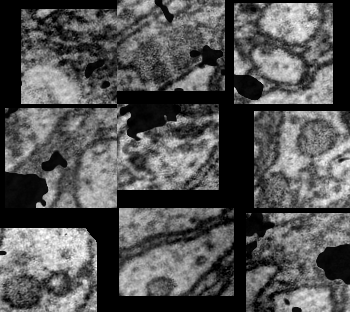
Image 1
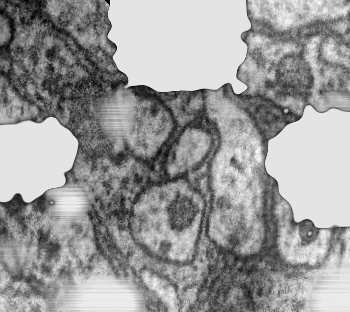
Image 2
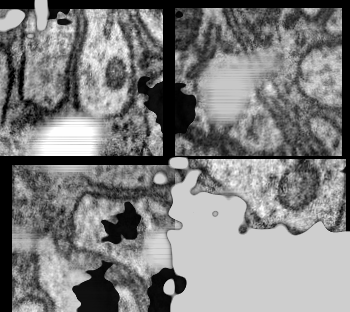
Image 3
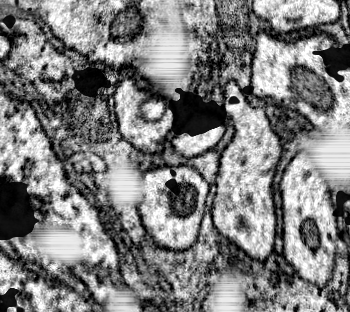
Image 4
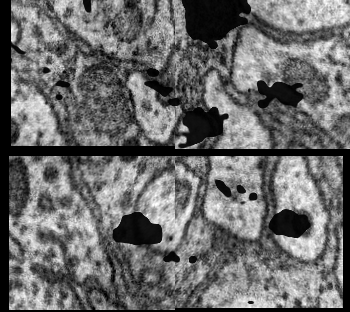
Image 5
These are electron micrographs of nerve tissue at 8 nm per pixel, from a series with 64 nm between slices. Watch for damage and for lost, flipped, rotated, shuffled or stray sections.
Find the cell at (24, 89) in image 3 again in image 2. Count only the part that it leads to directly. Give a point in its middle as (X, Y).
(239, 170)

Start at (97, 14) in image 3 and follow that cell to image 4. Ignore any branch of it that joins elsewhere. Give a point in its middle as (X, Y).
(308, 218)

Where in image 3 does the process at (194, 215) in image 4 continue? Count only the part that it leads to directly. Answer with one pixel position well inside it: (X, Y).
(332, 79)

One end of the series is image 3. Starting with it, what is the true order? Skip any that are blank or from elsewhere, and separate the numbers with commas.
3, 1, 2, 5, 4

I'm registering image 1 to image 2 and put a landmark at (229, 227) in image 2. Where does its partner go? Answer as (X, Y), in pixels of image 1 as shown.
(130, 215)

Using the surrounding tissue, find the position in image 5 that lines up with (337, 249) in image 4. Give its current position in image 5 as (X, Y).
(330, 235)

